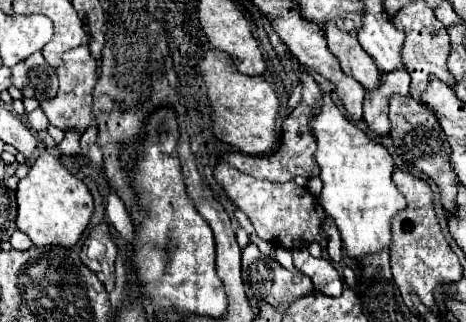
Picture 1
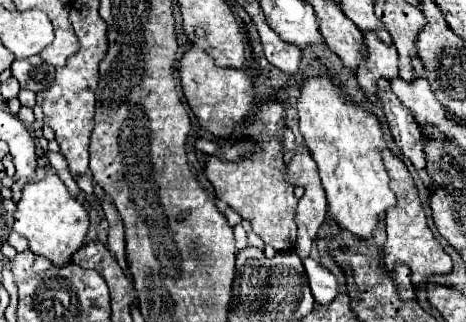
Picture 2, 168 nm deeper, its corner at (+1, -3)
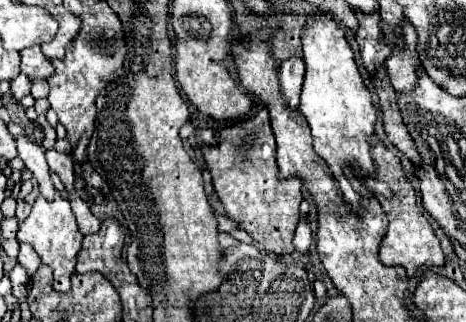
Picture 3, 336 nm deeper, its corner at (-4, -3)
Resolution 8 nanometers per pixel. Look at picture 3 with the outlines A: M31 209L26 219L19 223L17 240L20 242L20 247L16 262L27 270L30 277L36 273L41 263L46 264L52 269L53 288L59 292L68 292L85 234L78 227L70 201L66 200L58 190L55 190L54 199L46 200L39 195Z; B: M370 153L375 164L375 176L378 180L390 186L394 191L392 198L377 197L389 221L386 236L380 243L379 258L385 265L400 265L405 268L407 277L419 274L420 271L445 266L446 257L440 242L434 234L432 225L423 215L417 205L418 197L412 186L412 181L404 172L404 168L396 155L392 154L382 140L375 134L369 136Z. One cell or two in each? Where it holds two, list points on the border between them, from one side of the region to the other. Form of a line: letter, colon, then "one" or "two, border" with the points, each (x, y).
A: two, border (20, 243), (22, 241), (27, 242), (41, 262)
B: one

